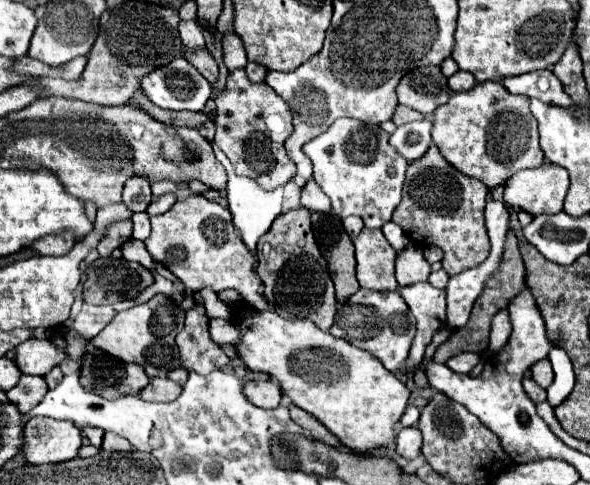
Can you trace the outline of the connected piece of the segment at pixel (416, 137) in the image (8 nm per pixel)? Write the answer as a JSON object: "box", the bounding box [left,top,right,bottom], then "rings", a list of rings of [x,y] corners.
{"box":[390,120,432,162],"rings":[[[418,120],[418,122],[408,122],[404,126],[398,126],[396,132],[390,136],[390,144],[396,148],[404,160],[414,162],[422,158],[432,142],[430,138],[432,122],[430,120]]]}

